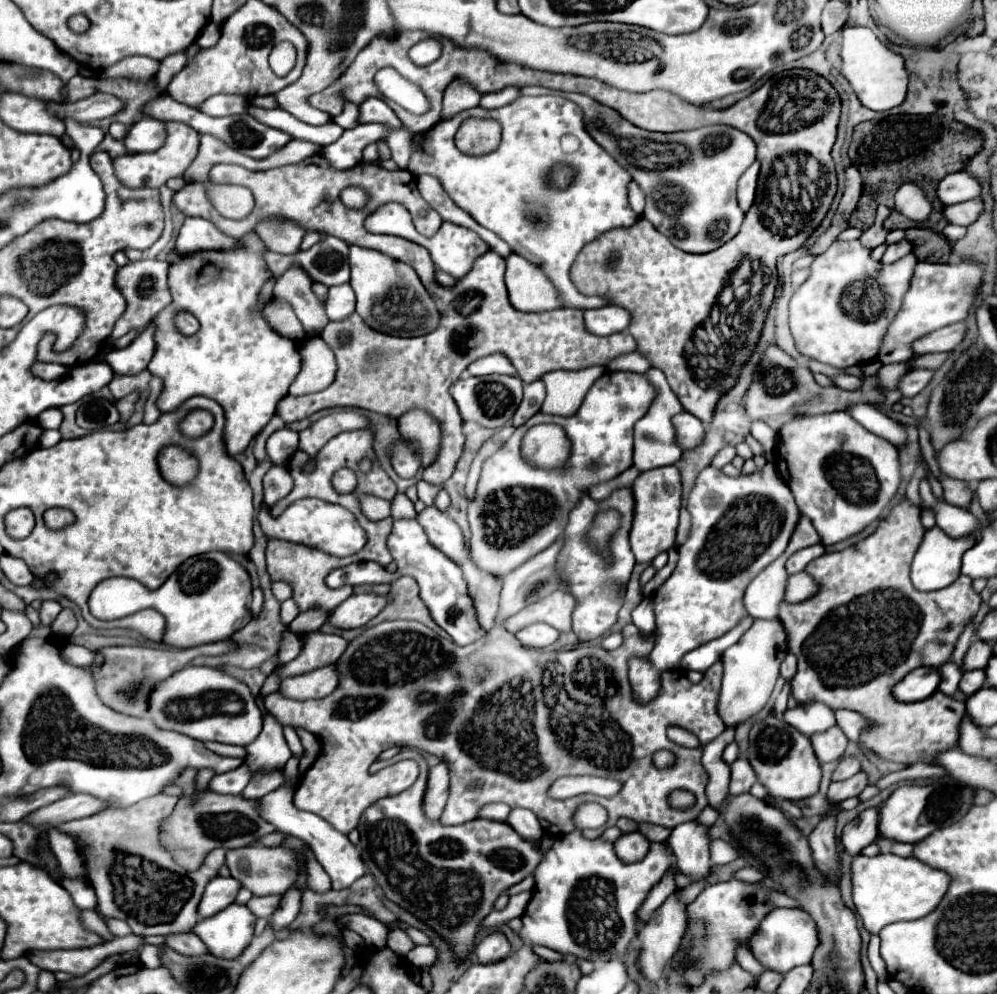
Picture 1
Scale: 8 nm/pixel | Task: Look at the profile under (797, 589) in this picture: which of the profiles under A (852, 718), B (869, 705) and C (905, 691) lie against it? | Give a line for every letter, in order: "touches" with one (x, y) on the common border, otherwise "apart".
A: apart
B: touches (812, 596)
C: apart

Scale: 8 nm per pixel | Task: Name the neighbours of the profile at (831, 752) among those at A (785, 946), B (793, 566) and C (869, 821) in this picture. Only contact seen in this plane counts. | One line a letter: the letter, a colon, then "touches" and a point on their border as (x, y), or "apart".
A: apart
B: apart
C: apart

